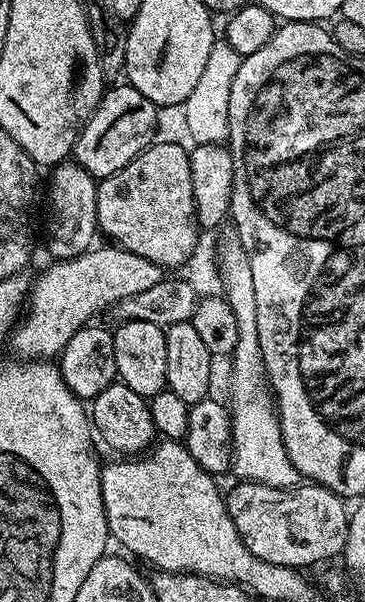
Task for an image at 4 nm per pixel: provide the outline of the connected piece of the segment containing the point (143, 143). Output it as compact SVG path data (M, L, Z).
M129 85L122 86L115 87L112 91L111 88L104 90L103 100L87 118L75 142L74 162L84 167L96 181L125 169L129 161L136 159L157 139L155 126L159 123L160 112L155 103L149 101L149 97L137 93L137 89Z

